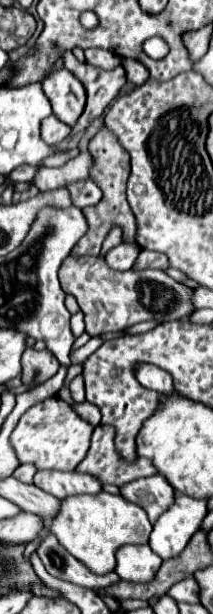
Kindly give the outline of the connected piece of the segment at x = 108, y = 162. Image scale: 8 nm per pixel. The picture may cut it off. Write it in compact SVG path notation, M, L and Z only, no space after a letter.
M102 127L102 131L98 131L90 139L88 151L92 155L90 177L104 191L104 197L98 205L82 209L84 217L86 217L86 223L88 223L88 231L86 231L86 237L82 237L82 241L78 241L78 245L74 245L74 249L72 249L74 255L100 255L102 241L108 235L112 225L120 225L124 229L124 241L128 241L128 243L134 241L134 233L136 233L136 219L134 219L132 211L128 207L128 201L126 201L126 181L128 181L128 175L130 175L130 157L128 157L128 153L118 145L118 139L114 137L114 133L106 131L106 127Z

